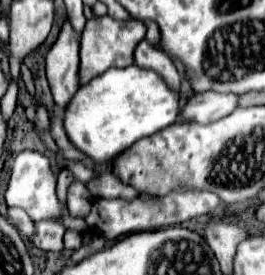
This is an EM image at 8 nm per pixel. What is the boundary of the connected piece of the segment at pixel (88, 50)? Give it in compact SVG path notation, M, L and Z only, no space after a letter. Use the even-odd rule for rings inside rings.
M101 16L101 18L91 18L85 24L85 30L81 34L81 66L79 66L79 84L87 84L91 78L97 74L109 70L111 66L125 68L131 66L131 56L135 52L135 46L145 38L145 26L139 20L129 20L129 22L119 22L113 20L111 16Z

